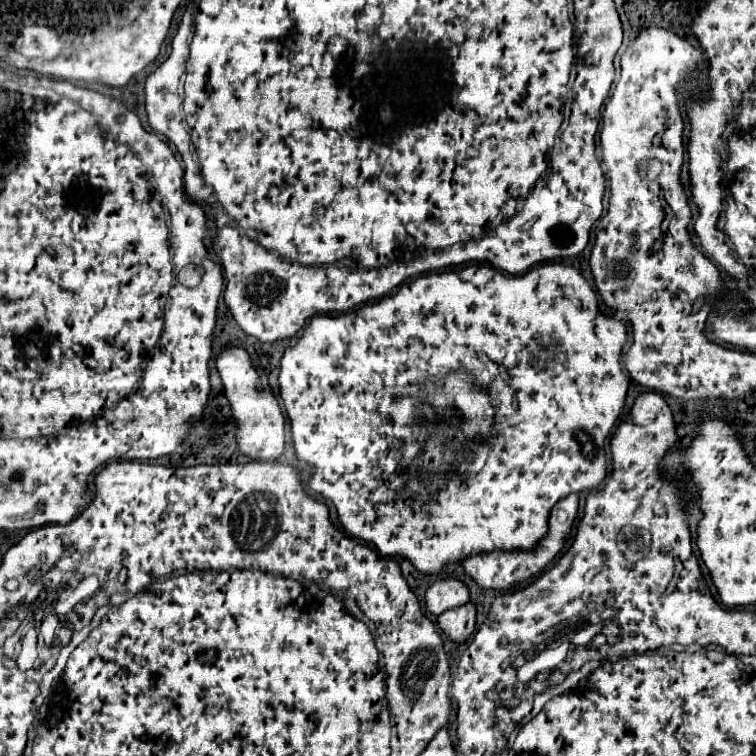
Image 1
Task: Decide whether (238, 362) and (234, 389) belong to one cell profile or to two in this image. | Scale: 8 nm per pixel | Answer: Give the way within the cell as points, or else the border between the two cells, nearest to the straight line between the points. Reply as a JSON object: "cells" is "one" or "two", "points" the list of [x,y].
{"cells":"one","points":[[230,386]]}

